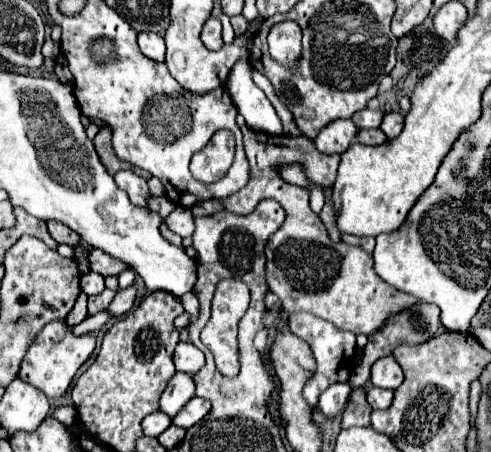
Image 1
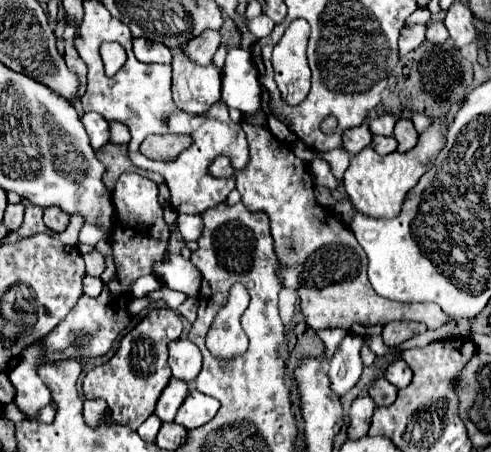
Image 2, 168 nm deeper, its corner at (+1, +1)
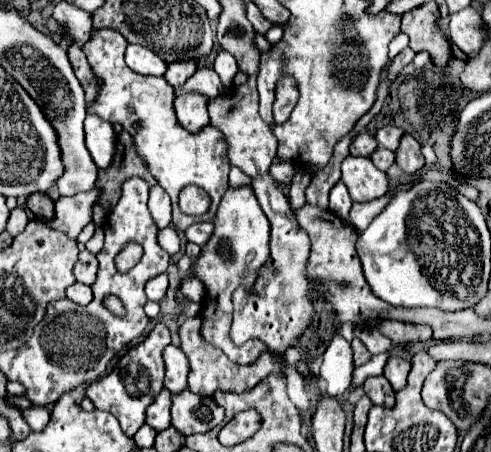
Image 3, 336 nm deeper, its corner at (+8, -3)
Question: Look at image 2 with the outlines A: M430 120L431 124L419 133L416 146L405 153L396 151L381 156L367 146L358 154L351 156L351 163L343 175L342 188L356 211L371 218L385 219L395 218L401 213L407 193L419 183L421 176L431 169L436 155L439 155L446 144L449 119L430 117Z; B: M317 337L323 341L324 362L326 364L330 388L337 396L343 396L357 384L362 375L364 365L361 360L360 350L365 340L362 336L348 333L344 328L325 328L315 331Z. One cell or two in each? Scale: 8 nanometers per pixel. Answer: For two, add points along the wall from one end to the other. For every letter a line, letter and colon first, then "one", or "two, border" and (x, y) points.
A: one
B: two, border (348, 333), (341, 340), (332, 358), (326, 362)

